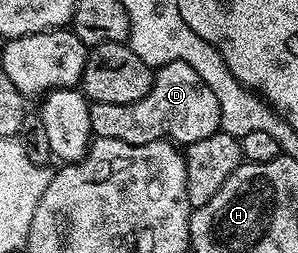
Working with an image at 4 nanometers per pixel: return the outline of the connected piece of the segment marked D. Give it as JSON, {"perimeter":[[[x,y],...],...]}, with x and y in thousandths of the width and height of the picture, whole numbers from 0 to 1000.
{"perimeter":[[[570,241],[520,269],[513,344],[473,395],[446,411],[309,407],[299,447],[319,545],[423,557],[436,573],[490,573],[534,549],[628,573],[738,514],[732,383],[718,383],[718,352],[705,352],[624,241]]]}

